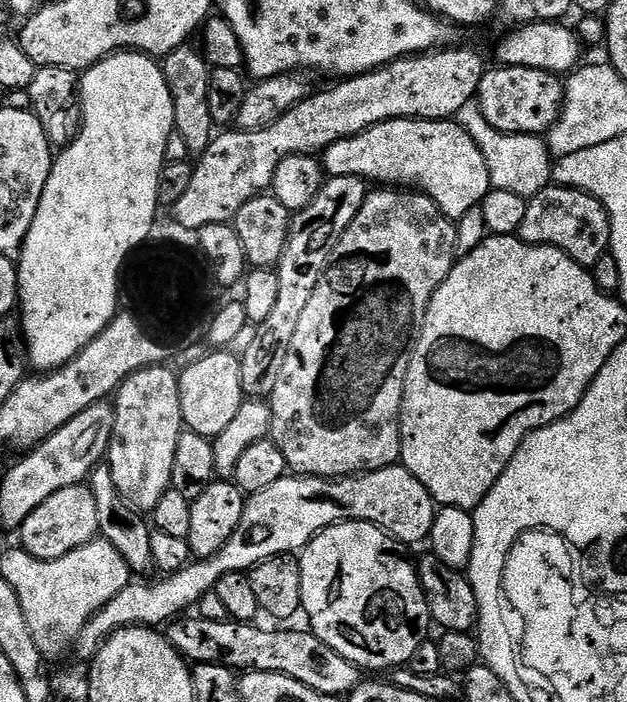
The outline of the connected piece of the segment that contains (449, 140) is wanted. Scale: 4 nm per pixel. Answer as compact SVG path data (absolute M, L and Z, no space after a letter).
M387 120L372 128L359 132L345 140L334 142L322 153L322 168L328 176L359 176L365 182L377 180L380 186L399 186L404 190L415 190L429 196L442 210L442 214L453 222L460 222L467 212L475 213L484 195L491 192L490 170L482 150L465 128L451 120Z

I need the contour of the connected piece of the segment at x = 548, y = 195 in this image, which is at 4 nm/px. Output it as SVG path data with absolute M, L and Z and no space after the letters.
M549 183L547 187L527 199L526 218L522 218L519 237L525 244L550 246L565 252L574 262L591 269L598 258L610 248L610 218L608 211L590 194L580 188L564 188Z

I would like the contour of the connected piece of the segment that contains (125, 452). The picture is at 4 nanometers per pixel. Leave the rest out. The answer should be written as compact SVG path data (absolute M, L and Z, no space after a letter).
M153 366L129 376L115 393L114 411L116 417L112 427L112 442L108 446L106 467L114 478L114 486L119 490L120 497L129 508L140 514L150 514L154 506L158 506L158 498L162 498L162 494L166 494L172 487L174 450L178 450L178 438L186 428L180 405L180 381L177 373L172 373L168 366Z

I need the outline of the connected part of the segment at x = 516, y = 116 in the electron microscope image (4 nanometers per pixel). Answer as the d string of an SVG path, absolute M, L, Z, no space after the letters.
M496 66L480 79L478 103L486 122L499 132L544 134L560 116L565 85L559 75L533 68Z

